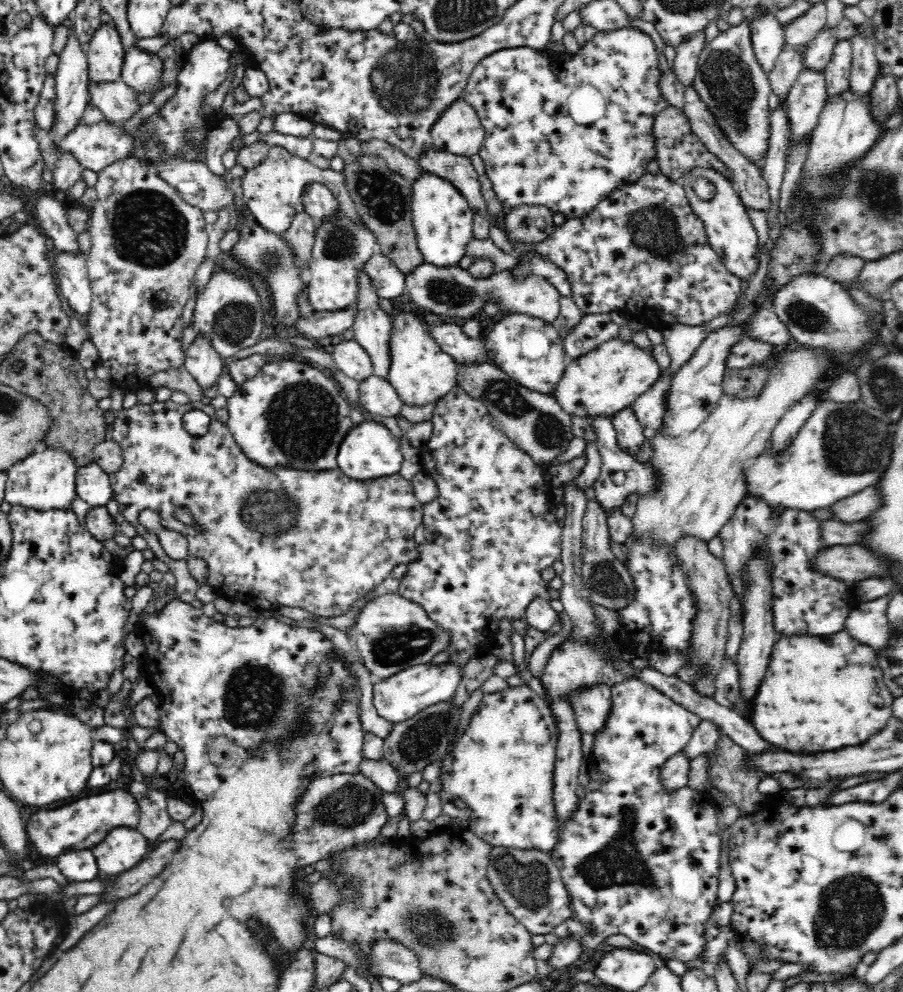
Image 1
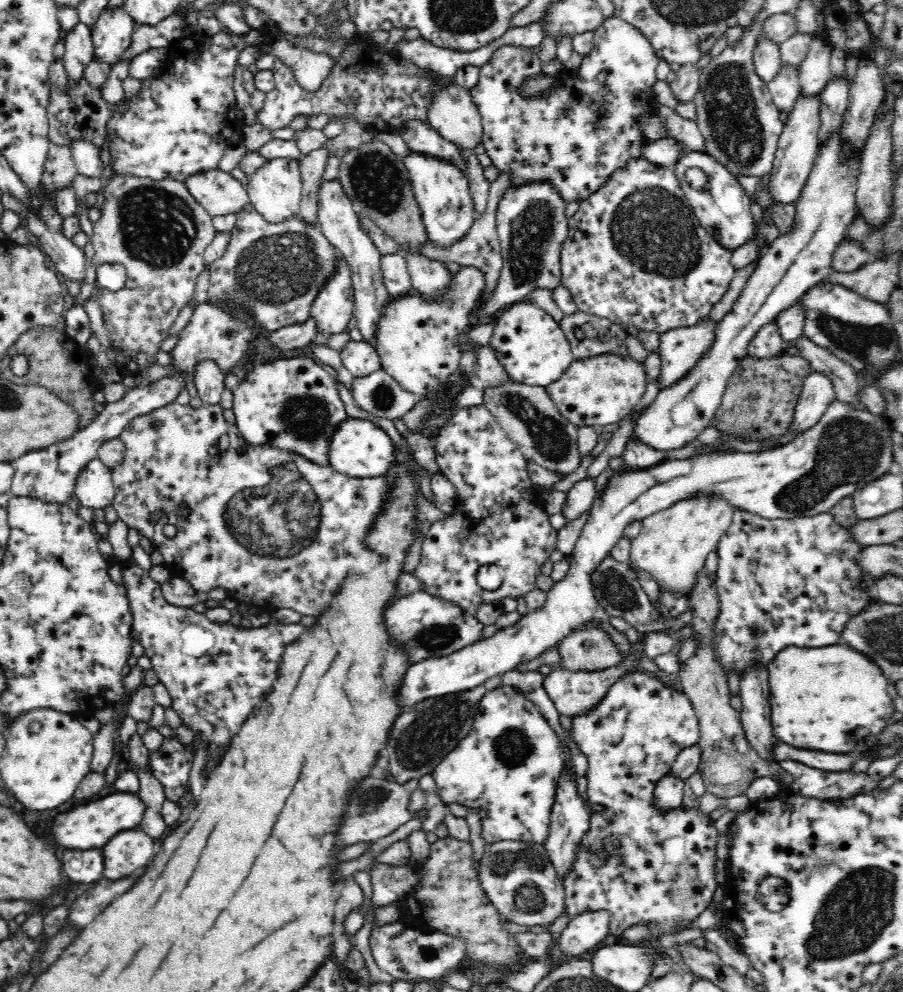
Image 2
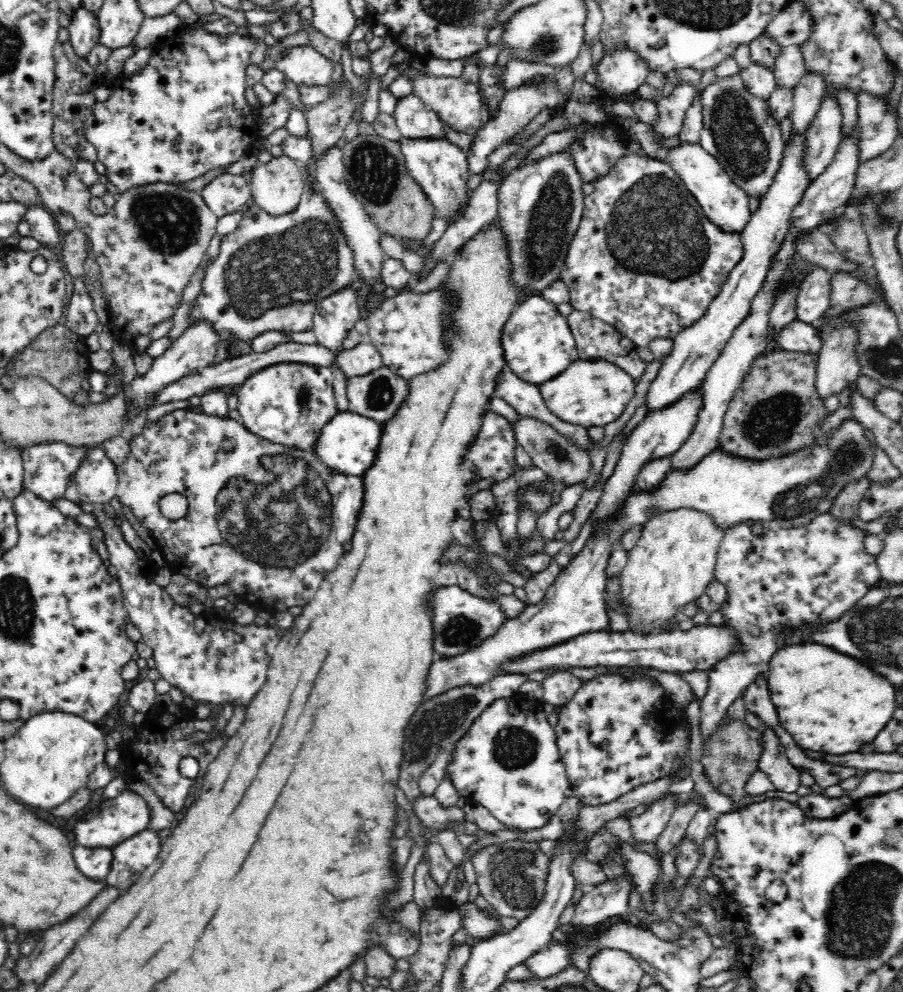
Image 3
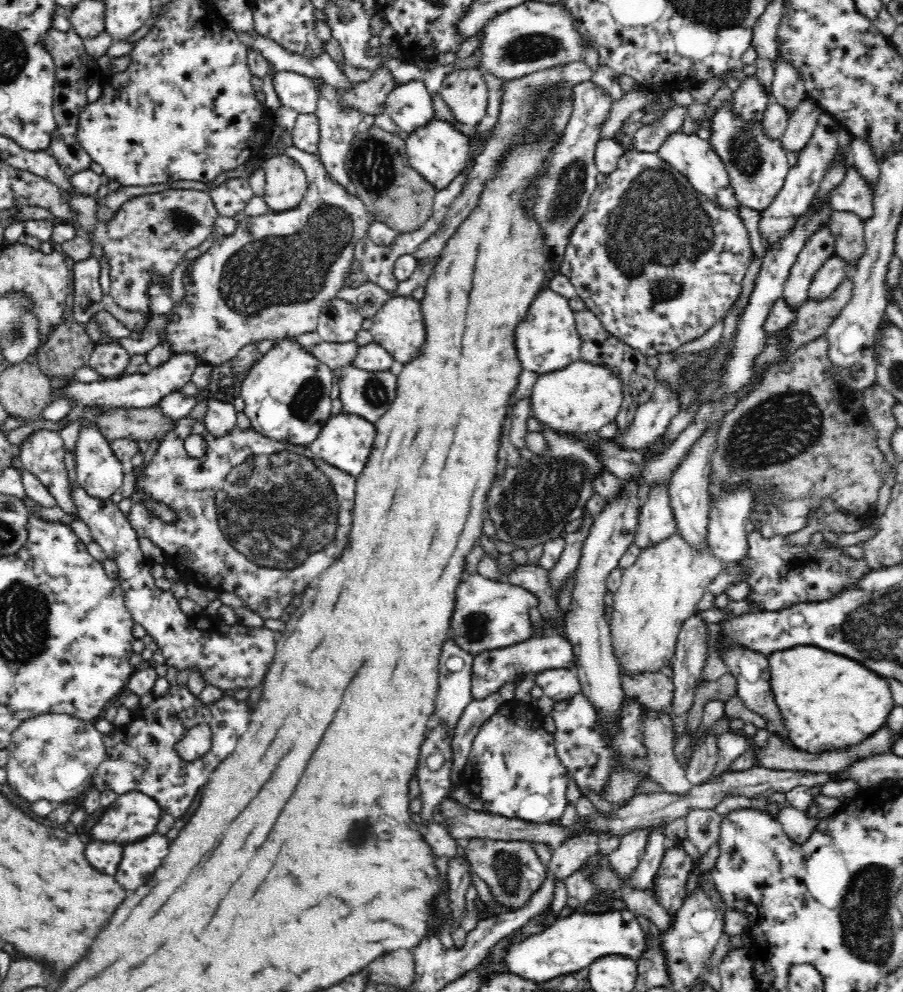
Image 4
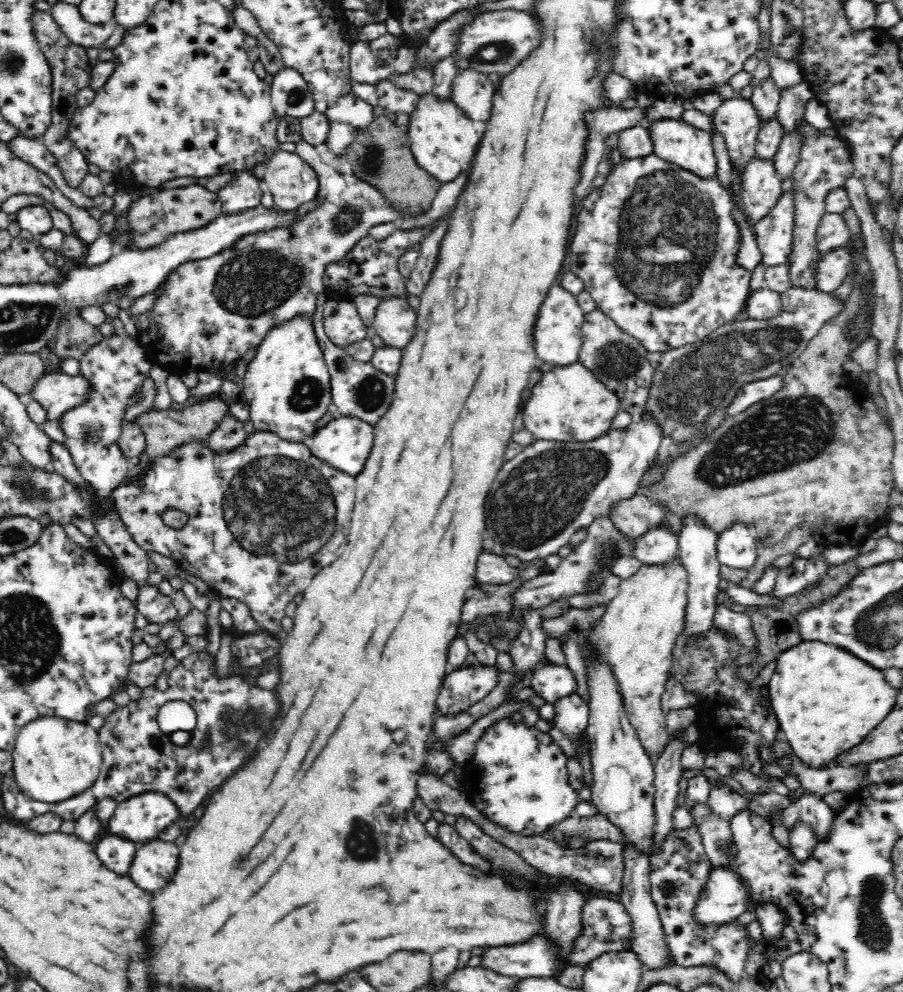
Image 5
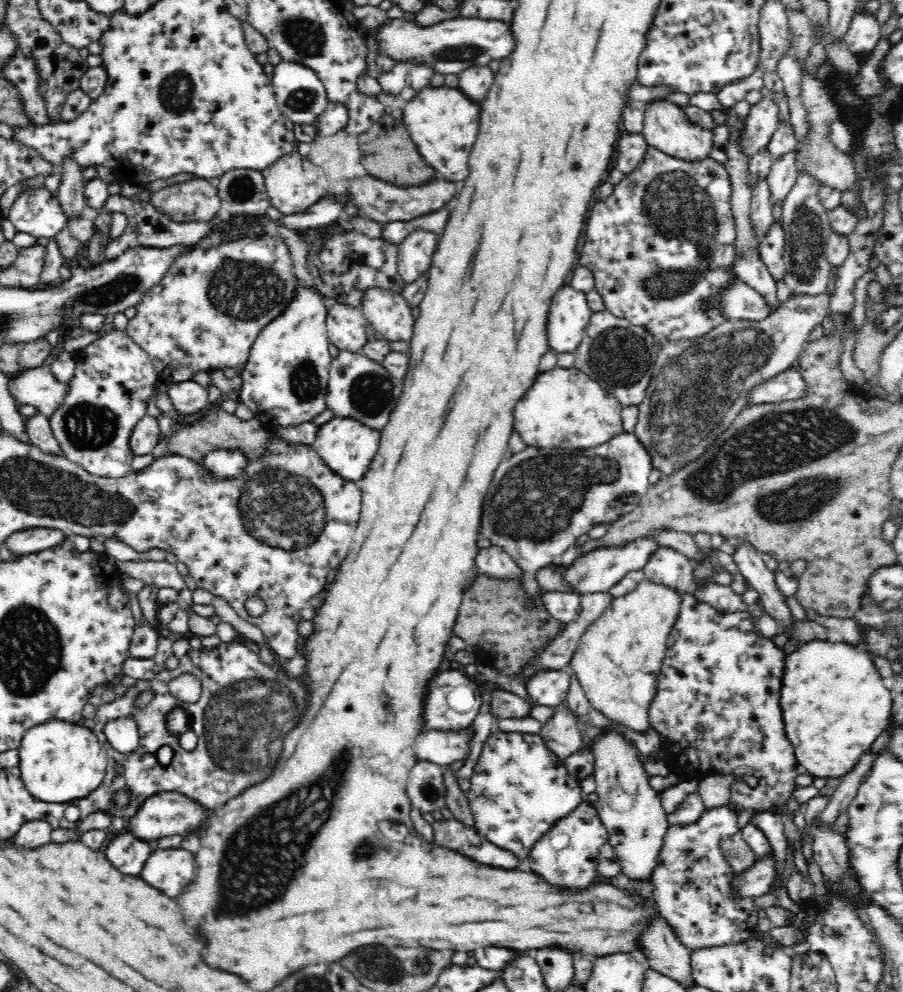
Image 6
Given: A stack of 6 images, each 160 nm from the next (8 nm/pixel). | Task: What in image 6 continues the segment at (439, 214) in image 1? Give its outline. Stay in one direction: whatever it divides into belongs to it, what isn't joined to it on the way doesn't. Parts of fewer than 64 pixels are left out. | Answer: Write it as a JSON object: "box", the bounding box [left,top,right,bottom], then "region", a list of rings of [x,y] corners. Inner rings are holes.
{"box":[403,86,481,182],"region":[[[439,86],[420,89],[405,105],[403,121],[424,160],[434,167],[436,175],[450,181],[463,182],[470,173],[469,154],[480,126],[481,106],[458,87]]]}

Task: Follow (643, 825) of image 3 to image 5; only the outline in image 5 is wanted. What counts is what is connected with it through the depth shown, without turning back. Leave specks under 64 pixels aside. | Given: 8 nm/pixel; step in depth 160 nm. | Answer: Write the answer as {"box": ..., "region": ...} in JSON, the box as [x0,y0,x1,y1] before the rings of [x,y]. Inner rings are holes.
{"box":[615,848,675,970],"region":[[[627,848],[625,855],[625,874],[623,876],[622,890],[615,899],[624,905],[626,913],[632,921],[630,950],[637,954],[644,966],[650,970],[664,970],[675,964],[674,953],[666,940],[666,932],[659,916],[658,907],[652,899],[652,886],[650,881],[651,867],[650,858],[633,852]]]}

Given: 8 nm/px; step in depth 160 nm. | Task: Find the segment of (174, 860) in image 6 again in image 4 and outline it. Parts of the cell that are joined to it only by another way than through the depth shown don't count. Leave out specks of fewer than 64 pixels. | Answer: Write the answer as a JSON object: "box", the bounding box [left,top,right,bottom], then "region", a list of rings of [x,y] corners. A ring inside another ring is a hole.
{"box":[116,834,170,890],"region":[[[152,834],[144,842],[128,844],[124,848],[124,860],[120,864],[116,880],[120,880],[120,884],[124,884],[124,888],[128,890],[144,886],[148,882],[148,876],[152,876],[164,862],[168,850],[170,840],[160,834]]]}

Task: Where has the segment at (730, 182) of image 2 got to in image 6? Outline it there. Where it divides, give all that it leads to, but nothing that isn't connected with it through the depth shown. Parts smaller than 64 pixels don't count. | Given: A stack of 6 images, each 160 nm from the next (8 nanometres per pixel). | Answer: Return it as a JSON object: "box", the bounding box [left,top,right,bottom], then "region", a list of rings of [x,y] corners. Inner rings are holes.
{"box":[642,99,713,160],"region":[[[657,99],[645,106],[642,135],[653,147],[675,157],[686,160],[698,160],[708,156],[713,148],[712,133],[692,122],[684,107],[672,100]]]}

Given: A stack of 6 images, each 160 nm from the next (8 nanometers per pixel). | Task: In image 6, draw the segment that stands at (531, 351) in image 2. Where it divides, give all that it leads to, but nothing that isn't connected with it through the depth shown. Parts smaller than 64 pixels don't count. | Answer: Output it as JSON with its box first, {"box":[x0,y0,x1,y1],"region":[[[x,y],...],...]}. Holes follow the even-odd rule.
{"box":[547,285,593,353],"region":[[[564,285],[554,296],[548,316],[547,333],[550,349],[573,353],[585,336],[593,310],[585,292]]]}

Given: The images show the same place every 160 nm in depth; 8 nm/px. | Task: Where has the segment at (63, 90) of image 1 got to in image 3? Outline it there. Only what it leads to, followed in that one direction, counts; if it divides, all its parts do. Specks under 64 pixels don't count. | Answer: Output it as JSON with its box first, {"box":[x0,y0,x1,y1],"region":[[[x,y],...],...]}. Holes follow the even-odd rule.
{"box":[70,6,101,58],"region":[[[83,6],[70,15],[70,42],[78,55],[86,58],[88,52],[97,46],[101,36],[97,13]]]}

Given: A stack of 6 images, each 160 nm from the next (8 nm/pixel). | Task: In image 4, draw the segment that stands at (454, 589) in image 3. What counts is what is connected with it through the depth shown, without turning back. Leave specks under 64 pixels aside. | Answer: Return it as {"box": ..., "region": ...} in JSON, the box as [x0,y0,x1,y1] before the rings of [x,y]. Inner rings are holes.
{"box":[450,572,542,656],"region":[[[476,572],[466,576],[455,593],[456,608],[452,616],[450,635],[456,639],[456,646],[460,646],[465,652],[474,656],[483,651],[495,650],[526,642],[526,640],[530,640],[530,638],[536,636],[530,618],[530,610],[541,607],[542,598],[538,598],[538,595],[534,591],[506,582],[489,580]]]}

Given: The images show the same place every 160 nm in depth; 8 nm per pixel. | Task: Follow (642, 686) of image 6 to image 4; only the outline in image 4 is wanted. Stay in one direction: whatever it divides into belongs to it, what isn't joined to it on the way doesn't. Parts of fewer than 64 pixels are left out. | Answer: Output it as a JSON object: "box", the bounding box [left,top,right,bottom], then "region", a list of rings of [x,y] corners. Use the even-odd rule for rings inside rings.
{"box":[608,532,724,855],"region":[[[677,532],[668,540],[662,540],[662,544],[640,552],[638,560],[623,571],[621,584],[613,592],[613,610],[608,619],[614,655],[623,676],[638,678],[640,675],[660,672],[673,664],[677,634],[682,621],[694,612],[694,606],[706,592],[707,584],[723,569],[723,565],[711,555],[709,549],[704,552],[692,550]],[[639,702],[636,703],[640,709],[639,720],[637,722],[640,725],[639,733],[641,734],[641,743],[645,750],[644,760],[648,767],[648,778],[654,780],[654,782],[658,782],[662,786],[664,793],[688,796],[692,790],[692,785],[686,778],[685,771],[682,770],[680,763],[678,763],[672,751],[672,748],[674,748],[674,732],[671,729],[669,721],[667,721],[666,713],[639,704]],[[690,807],[685,814],[687,839],[701,855],[720,842],[720,828],[724,817],[714,808]]]}

